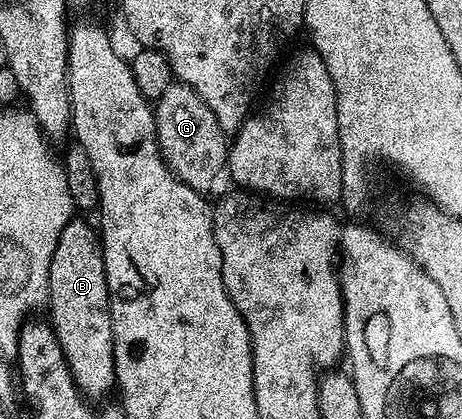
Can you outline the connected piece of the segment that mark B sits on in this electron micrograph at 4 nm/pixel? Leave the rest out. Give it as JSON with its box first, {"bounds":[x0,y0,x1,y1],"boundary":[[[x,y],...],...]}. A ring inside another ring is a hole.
{"bounds":[47,219,116,399],"boundary":[[[72,219],[57,239],[53,263],[49,263],[47,305],[51,309],[49,324],[61,343],[75,386],[88,399],[103,397],[116,388],[115,356],[111,300],[105,275],[103,243],[96,226],[87,221]]]}

